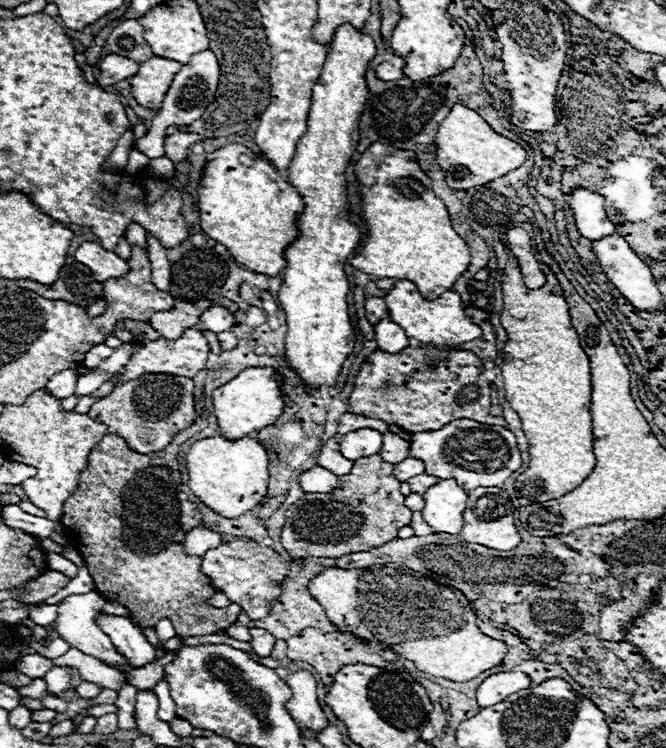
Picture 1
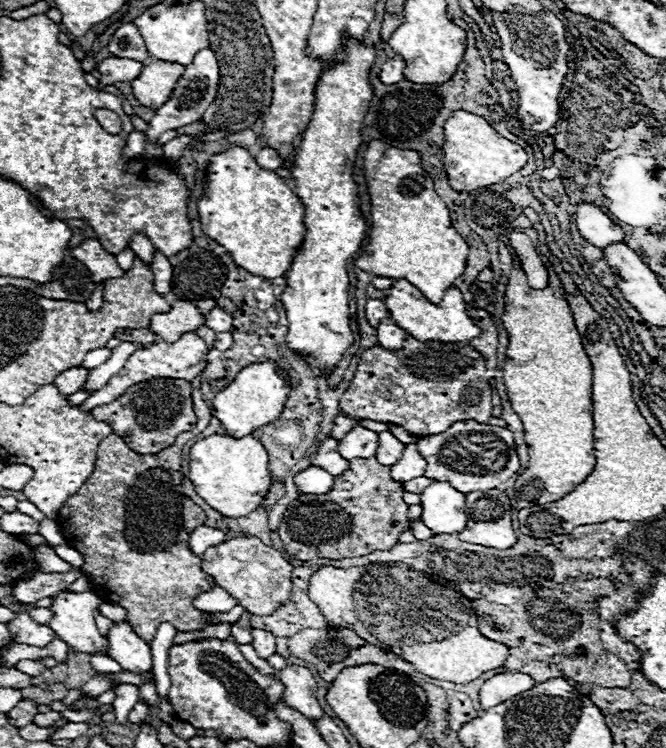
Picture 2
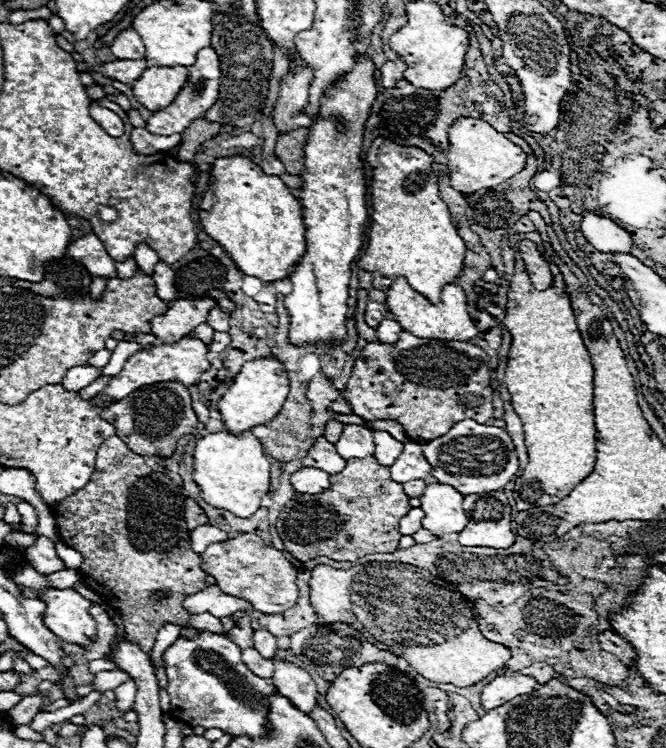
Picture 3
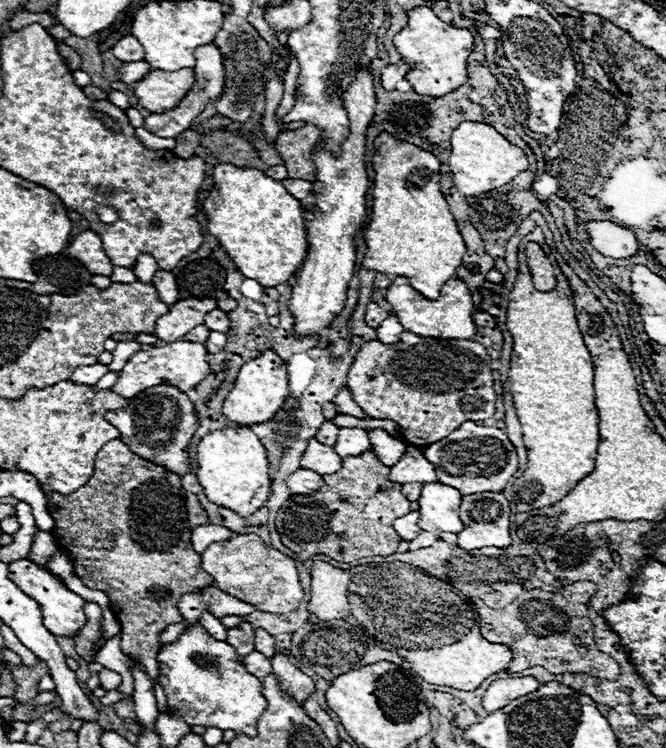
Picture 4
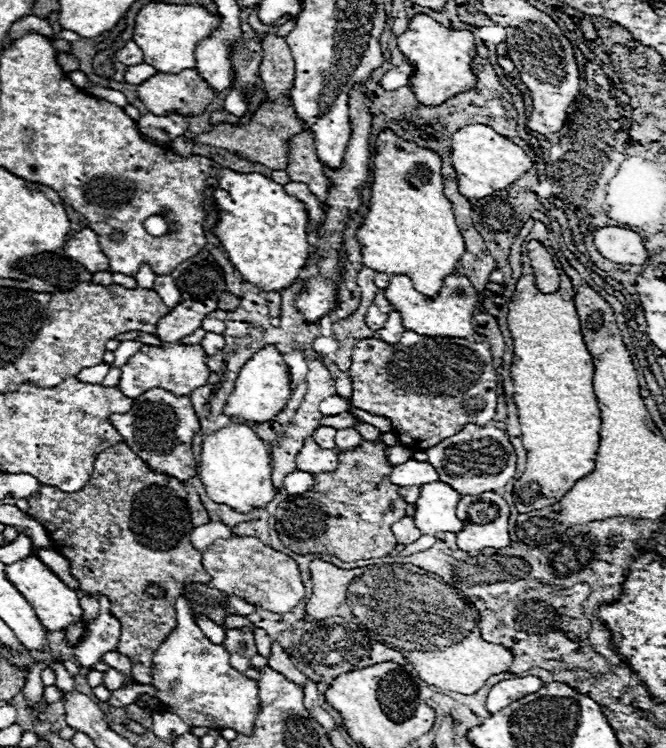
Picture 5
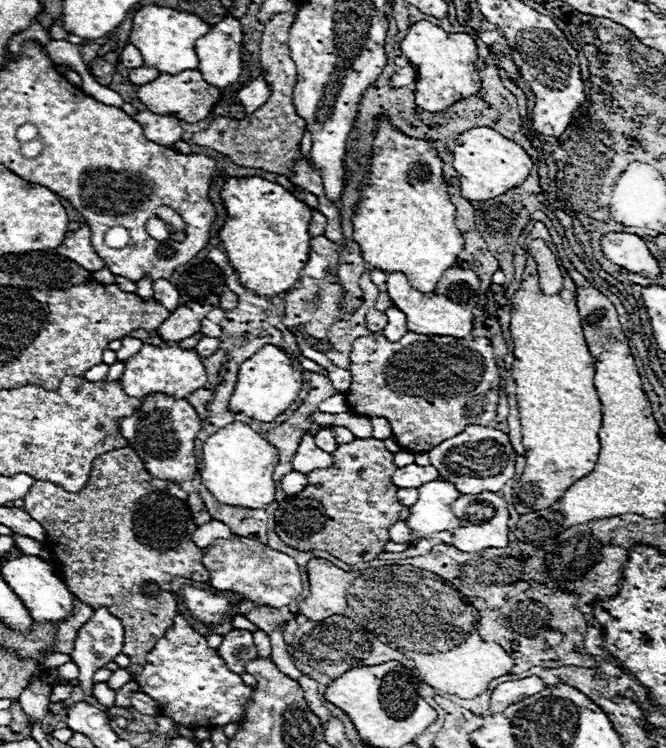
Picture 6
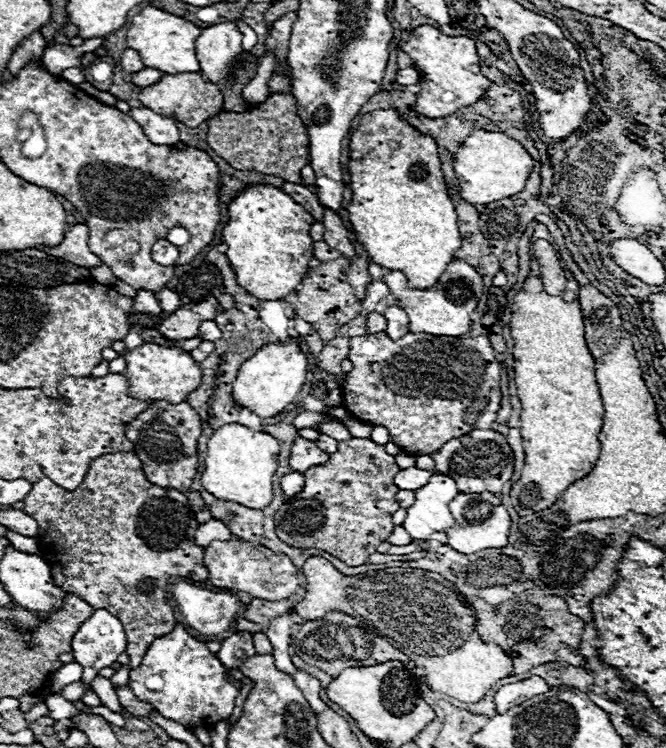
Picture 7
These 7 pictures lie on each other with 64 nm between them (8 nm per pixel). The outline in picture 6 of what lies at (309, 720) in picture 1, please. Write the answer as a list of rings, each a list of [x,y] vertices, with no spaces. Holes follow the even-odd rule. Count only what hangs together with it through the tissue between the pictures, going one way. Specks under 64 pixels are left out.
[[[282,624],[276,626],[276,630],[270,632],[268,636],[270,636],[270,642],[272,642],[272,654],[270,654],[270,658],[272,658],[274,666],[276,666],[282,674],[288,674],[288,678],[292,678],[292,680],[300,678],[300,670],[292,664],[292,658],[290,658],[288,650],[286,650],[288,644],[286,644],[286,640],[284,640],[284,626],[282,626]]]

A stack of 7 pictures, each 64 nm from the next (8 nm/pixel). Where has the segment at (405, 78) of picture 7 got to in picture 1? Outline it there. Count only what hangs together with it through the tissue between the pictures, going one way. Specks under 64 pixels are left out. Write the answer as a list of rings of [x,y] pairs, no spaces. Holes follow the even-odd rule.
[[[394,56],[390,62],[382,62],[376,68],[376,74],[380,80],[398,80],[404,76],[402,68],[404,68],[404,60],[400,56]]]

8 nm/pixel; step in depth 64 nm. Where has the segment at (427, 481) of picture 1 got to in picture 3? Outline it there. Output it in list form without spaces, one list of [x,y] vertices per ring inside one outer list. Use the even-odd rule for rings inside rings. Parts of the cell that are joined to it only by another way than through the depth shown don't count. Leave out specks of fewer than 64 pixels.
[[[414,480],[414,482],[406,482],[404,484],[404,492],[408,494],[408,498],[420,498],[424,492],[426,482],[424,480]]]

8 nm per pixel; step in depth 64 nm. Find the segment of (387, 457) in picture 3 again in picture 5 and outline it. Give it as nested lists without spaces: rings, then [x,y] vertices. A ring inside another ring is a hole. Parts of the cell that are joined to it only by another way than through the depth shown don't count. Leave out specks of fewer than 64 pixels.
[[[356,418],[356,424],[354,424],[354,430],[358,430],[364,440],[380,440],[382,438],[382,434],[374,426],[370,426],[370,424],[366,424],[366,422],[358,420],[358,418]],[[398,444],[394,448],[388,448],[388,462],[392,462],[392,466],[398,466],[398,464],[404,464],[412,458],[412,450],[408,450],[406,446]]]

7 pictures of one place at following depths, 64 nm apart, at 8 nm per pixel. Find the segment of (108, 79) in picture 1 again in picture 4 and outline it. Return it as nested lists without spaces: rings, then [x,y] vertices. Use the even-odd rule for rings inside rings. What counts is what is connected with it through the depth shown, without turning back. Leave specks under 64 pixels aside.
[[[144,60],[128,62],[128,64],[122,64],[122,68],[120,68],[120,80],[126,84],[134,84],[134,82],[140,82],[148,72],[150,72],[148,62],[144,62]]]

